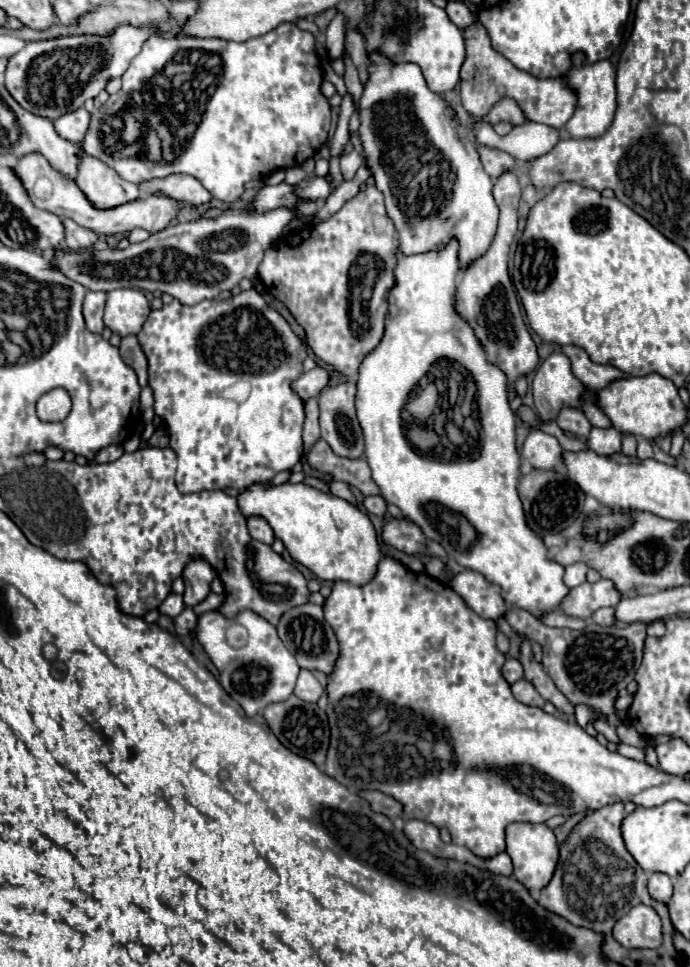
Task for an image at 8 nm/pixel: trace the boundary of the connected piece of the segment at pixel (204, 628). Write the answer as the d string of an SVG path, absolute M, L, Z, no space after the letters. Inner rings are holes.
M246 609L240 611L236 617L224 617L220 611L208 611L200 615L194 633L216 669L220 671L220 685L234 701L240 703L240 707L248 715L262 713L264 705L286 701L292 695L300 667L292 653L286 649L286 645L280 641L276 627L258 613ZM234 623L242 625L248 633L244 645L238 649L230 647L230 643L226 641L226 631Z

